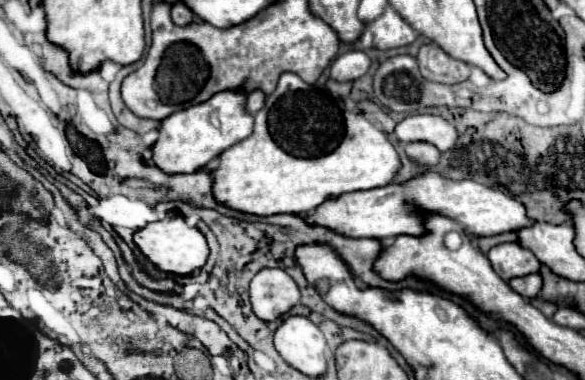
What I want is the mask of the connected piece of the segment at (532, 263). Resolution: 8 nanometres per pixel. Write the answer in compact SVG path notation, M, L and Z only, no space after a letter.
M502 243L492 247L488 251L488 259L492 263L492 269L504 281L538 273L540 269L540 261L534 257L534 253L520 247L518 243Z

